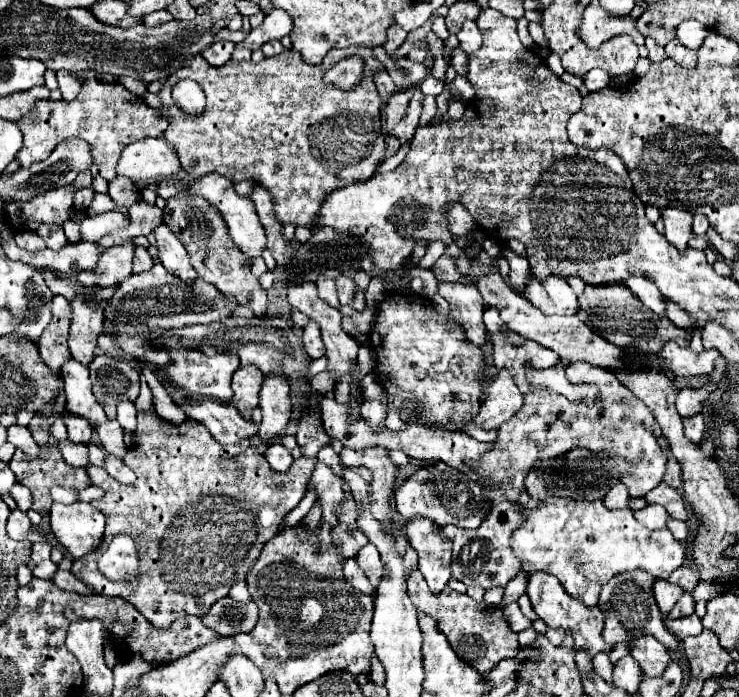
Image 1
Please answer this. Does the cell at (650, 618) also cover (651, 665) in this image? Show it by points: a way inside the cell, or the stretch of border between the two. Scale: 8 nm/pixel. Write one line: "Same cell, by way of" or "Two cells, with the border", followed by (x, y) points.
Two cells, with the border (628, 643), (644, 635), (653, 635), (660, 643), (663, 643), (671, 650), (673, 654)

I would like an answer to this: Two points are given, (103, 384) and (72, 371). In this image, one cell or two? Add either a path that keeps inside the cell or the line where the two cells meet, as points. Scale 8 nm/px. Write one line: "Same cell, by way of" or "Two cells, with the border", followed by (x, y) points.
Two cells, with the border (89, 366), (89, 376), (94, 395), (98, 403), (104, 408), (108, 420)

